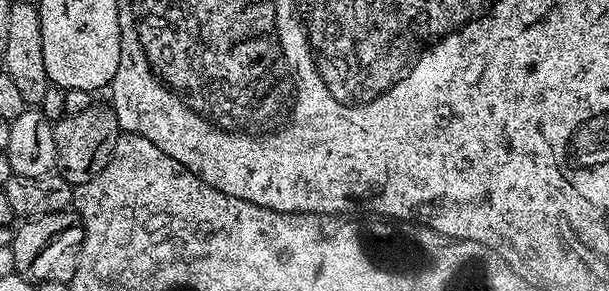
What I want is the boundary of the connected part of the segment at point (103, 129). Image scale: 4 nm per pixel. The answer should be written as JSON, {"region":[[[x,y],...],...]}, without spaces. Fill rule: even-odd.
{"region":[[[94,103],[84,111],[62,117],[53,127],[57,156],[56,172],[73,187],[81,185],[87,179],[95,179],[95,175],[99,175],[99,171],[107,167],[115,151],[115,143],[121,138],[122,132],[115,111],[108,104]]]}

